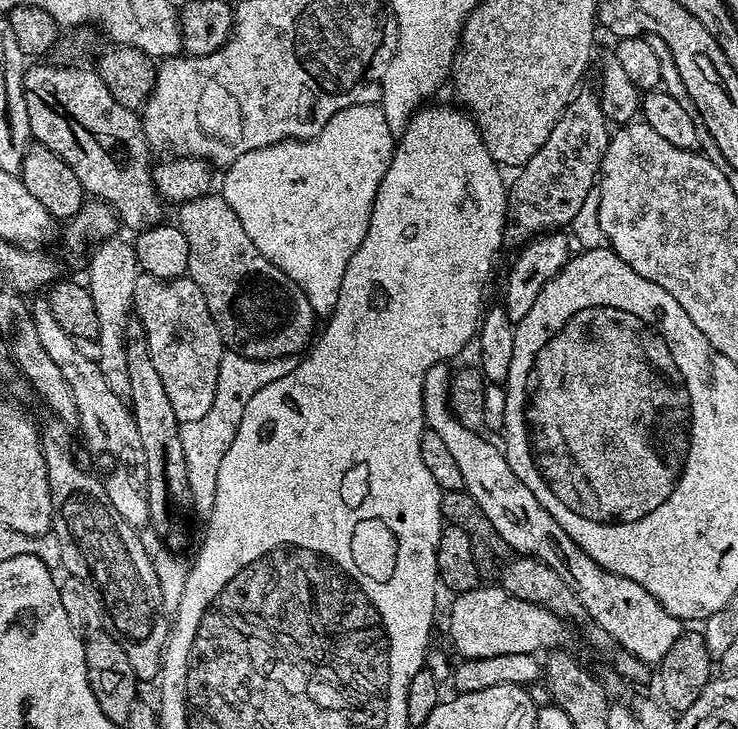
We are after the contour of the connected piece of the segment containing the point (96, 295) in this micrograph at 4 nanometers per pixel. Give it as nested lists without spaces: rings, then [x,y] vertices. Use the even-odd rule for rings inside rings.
[[[119,238],[103,239],[95,245],[92,257],[88,260],[88,280],[86,287],[93,296],[94,309],[98,318],[100,333],[100,356],[95,357],[96,365],[102,370],[110,390],[121,397],[127,397],[130,392],[130,362],[126,358],[128,340],[126,327],[130,322],[129,312],[133,309],[135,282],[141,274],[140,264],[136,260],[136,250],[131,243],[128,244]]]

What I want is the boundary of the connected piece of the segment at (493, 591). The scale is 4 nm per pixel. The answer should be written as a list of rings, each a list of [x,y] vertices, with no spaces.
[[[503,586],[484,587],[459,593],[448,612],[448,632],[461,657],[478,659],[504,654],[540,654],[543,648],[556,650],[566,645],[570,628],[565,621],[537,604],[514,598]]]

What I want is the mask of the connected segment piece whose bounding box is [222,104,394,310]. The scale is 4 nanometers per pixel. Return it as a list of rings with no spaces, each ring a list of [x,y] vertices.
[[[359,104],[334,114],[312,140],[283,140],[276,176],[268,176],[268,164],[256,168],[256,172],[248,168],[248,176],[223,173],[222,195],[230,210],[238,214],[242,230],[246,230],[250,242],[262,250],[264,257],[304,292],[312,308],[319,309],[320,304],[325,304],[325,309],[331,310],[335,306],[342,274],[350,258],[354,258],[354,250],[366,238],[378,186],[390,166],[393,151],[394,134],[379,104]]]

